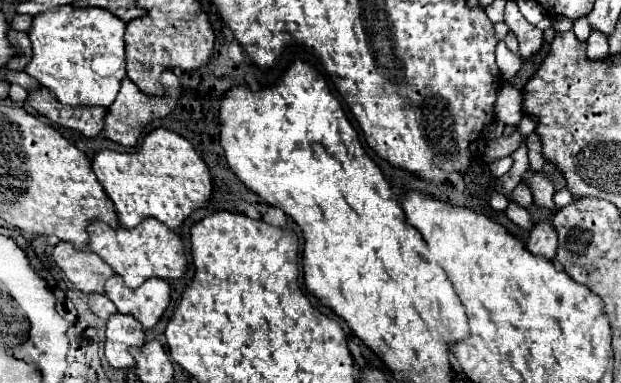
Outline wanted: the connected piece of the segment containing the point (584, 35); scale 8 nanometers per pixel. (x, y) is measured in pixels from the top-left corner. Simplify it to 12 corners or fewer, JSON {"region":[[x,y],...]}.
{"region":[[586,17],[574,21],[578,41],[588,41],[590,27]]}

